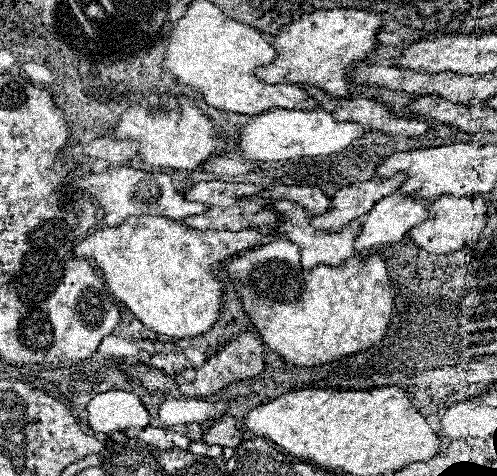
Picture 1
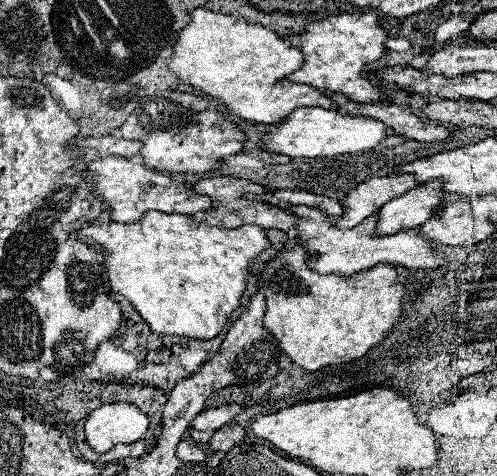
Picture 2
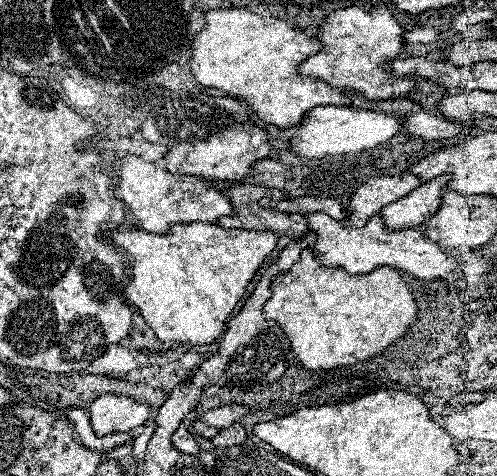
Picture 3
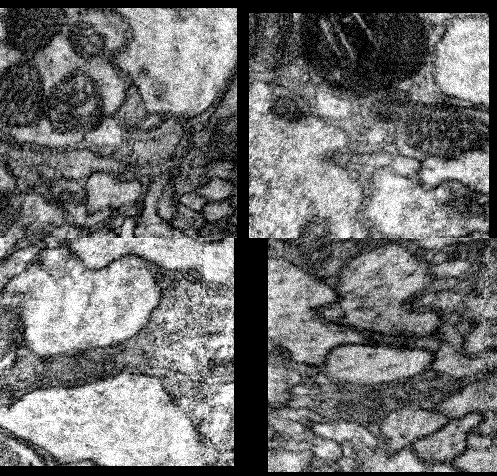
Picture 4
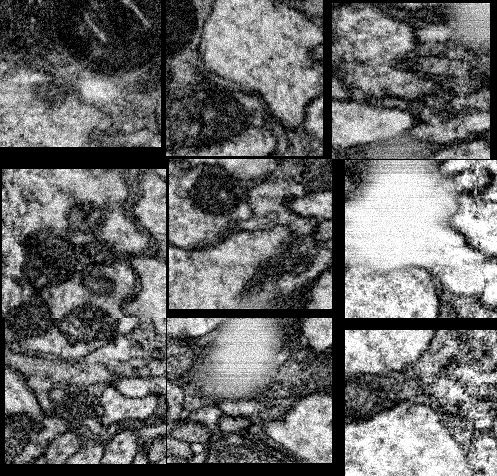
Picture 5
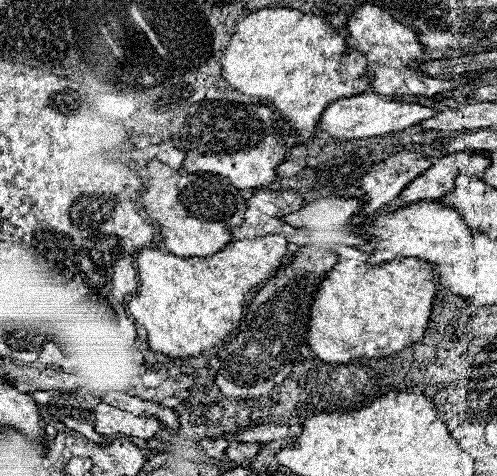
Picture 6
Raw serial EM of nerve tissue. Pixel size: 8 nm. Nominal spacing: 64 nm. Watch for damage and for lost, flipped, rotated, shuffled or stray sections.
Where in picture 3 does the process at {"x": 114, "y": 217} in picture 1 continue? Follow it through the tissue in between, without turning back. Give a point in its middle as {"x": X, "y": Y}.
{"x": 158, "y": 198}

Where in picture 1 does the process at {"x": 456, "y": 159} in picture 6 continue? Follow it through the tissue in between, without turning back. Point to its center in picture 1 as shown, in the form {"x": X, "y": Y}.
{"x": 390, "y": 222}

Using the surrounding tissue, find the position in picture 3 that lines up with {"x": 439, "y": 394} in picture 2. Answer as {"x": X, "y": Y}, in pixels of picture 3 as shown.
{"x": 451, "y": 398}

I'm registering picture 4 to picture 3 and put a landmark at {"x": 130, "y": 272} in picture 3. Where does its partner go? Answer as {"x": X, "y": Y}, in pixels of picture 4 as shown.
{"x": 122, "y": 37}

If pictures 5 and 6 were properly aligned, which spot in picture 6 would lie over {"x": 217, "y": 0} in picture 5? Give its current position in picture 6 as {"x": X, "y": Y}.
{"x": 233, "y": 18}

